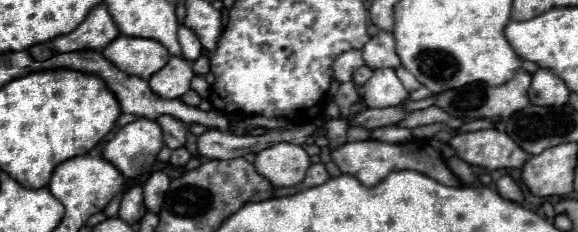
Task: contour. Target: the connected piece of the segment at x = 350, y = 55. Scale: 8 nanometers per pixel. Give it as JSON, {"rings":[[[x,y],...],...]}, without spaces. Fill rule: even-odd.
{"rings":[[[348,50],[348,52],[344,52],[342,56],[338,56],[338,60],[334,60],[334,80],[338,80],[340,84],[352,80],[352,74],[360,66],[364,66],[362,50]]]}

